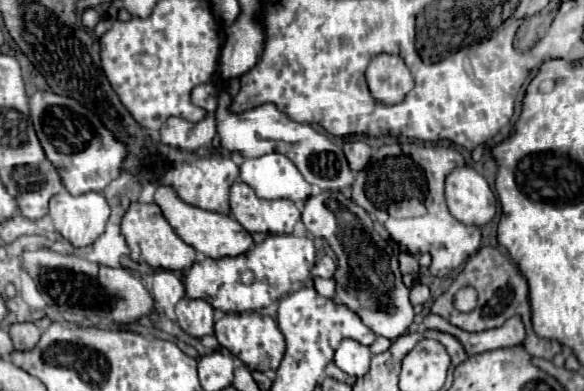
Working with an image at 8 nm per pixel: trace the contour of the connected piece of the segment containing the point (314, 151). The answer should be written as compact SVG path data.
M221 89L215 109L215 121L217 121L217 133L221 137L221 147L237 151L247 159L261 157L273 151L283 153L295 163L301 175L311 185L317 185L321 191L341 191L343 187L351 187L351 183L355 181L353 171L349 169L343 149L339 145L335 145L327 135L317 133L311 125L301 125L291 121L273 103L263 103L259 107L253 107L237 115L229 111L229 93Z

